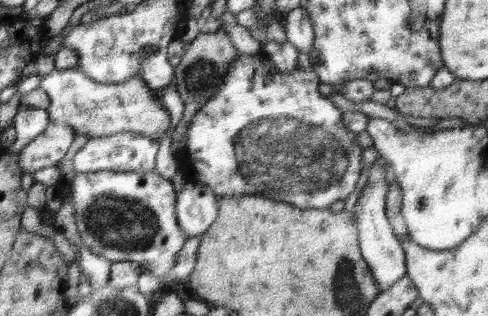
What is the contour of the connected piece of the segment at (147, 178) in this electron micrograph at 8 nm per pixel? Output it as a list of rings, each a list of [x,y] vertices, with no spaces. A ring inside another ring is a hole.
[[[104,170],[77,172],[71,181],[71,188],[62,186],[61,200],[62,203],[69,200],[73,204],[77,230],[90,252],[100,254],[110,262],[137,262],[142,268],[161,278],[177,263],[178,254],[188,239],[177,223],[176,195],[171,181],[159,176],[157,170],[151,172]]]

